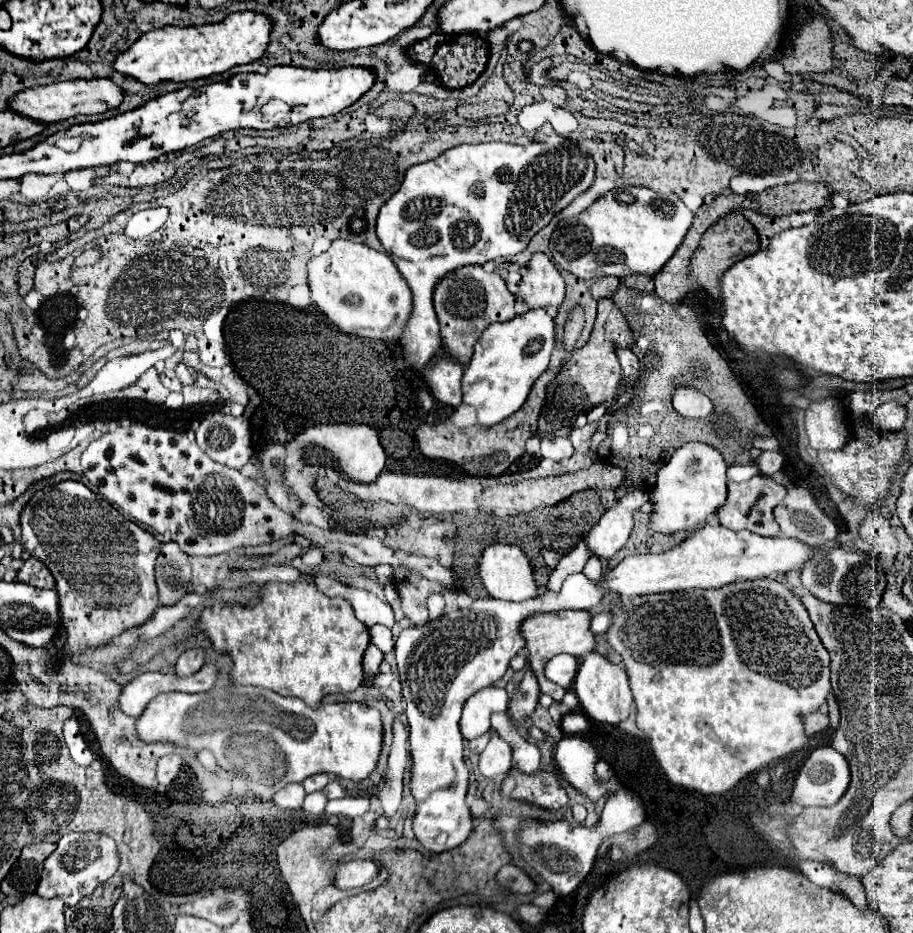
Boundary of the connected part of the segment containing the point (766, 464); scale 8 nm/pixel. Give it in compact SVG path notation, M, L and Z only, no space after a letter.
M763 451L757 458L757 464L759 464L762 474L772 476L782 469L784 458L778 451Z

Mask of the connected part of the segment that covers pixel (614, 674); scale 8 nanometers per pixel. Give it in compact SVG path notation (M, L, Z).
M589 652L581 658L579 672L575 678L575 694L583 706L583 710L597 722L619 724L623 722L633 706L633 694L629 686L629 674L621 664L609 662L605 656L597 652Z

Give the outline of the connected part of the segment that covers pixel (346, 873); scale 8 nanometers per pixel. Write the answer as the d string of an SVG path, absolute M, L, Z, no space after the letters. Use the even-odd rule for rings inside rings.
M353 860L347 864L341 864L335 872L335 886L345 888L359 888L363 884L369 884L379 874L379 868L371 860Z

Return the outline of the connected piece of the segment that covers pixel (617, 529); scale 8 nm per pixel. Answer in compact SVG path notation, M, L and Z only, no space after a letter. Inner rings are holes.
M635 490L619 498L615 506L607 508L601 520L593 526L593 530L585 534L591 554L603 560L613 556L633 532L633 512L639 510L647 500L649 496L645 492Z

